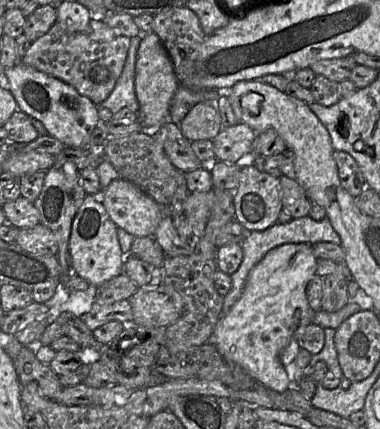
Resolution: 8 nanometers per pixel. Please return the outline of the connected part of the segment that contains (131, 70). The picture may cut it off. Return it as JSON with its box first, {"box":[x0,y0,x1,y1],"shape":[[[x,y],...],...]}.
{"box":[100,32,142,116],"shape":[[[141,32],[138,36],[131,38],[122,74],[112,93],[100,105],[100,107],[110,110],[113,116],[123,108],[138,113],[139,103],[135,92],[135,63],[142,37]]]}

